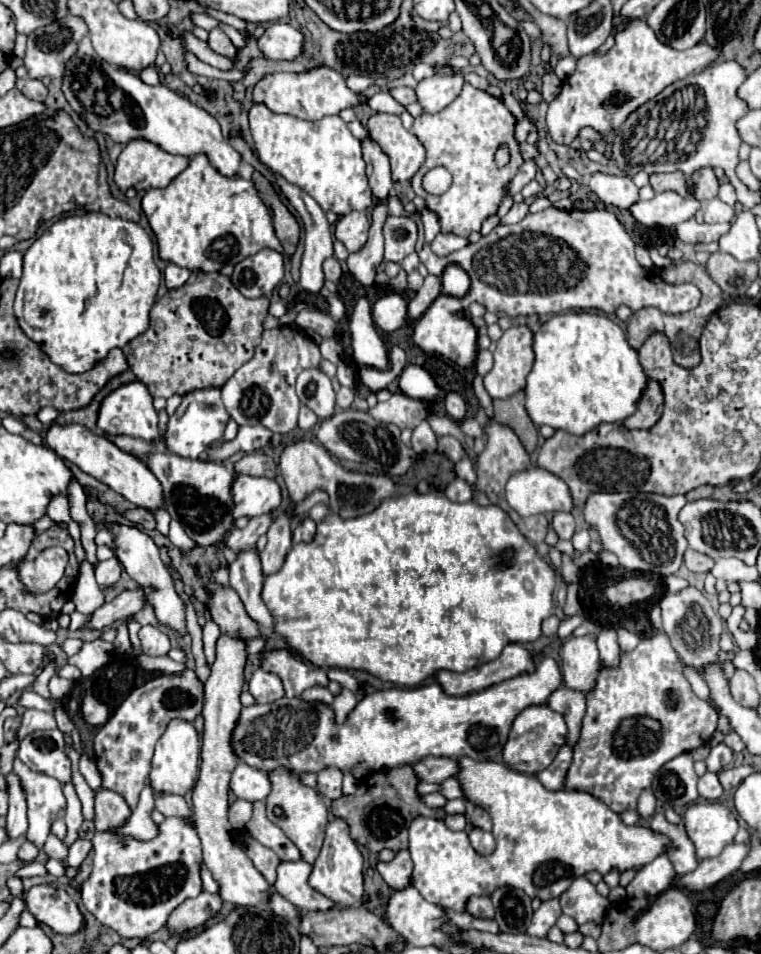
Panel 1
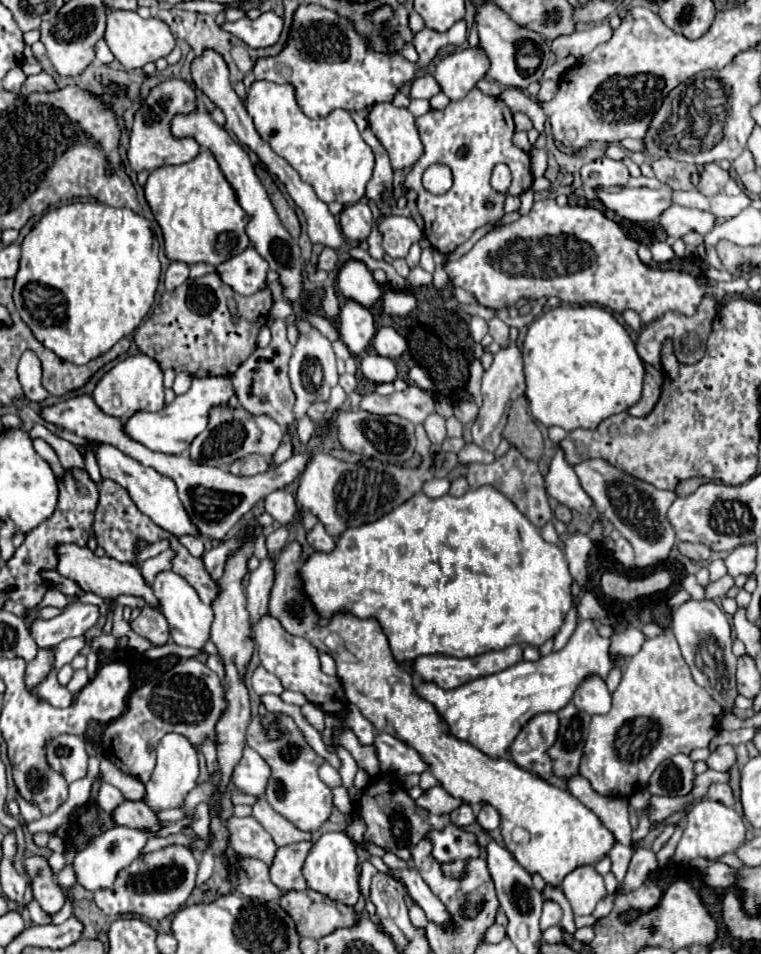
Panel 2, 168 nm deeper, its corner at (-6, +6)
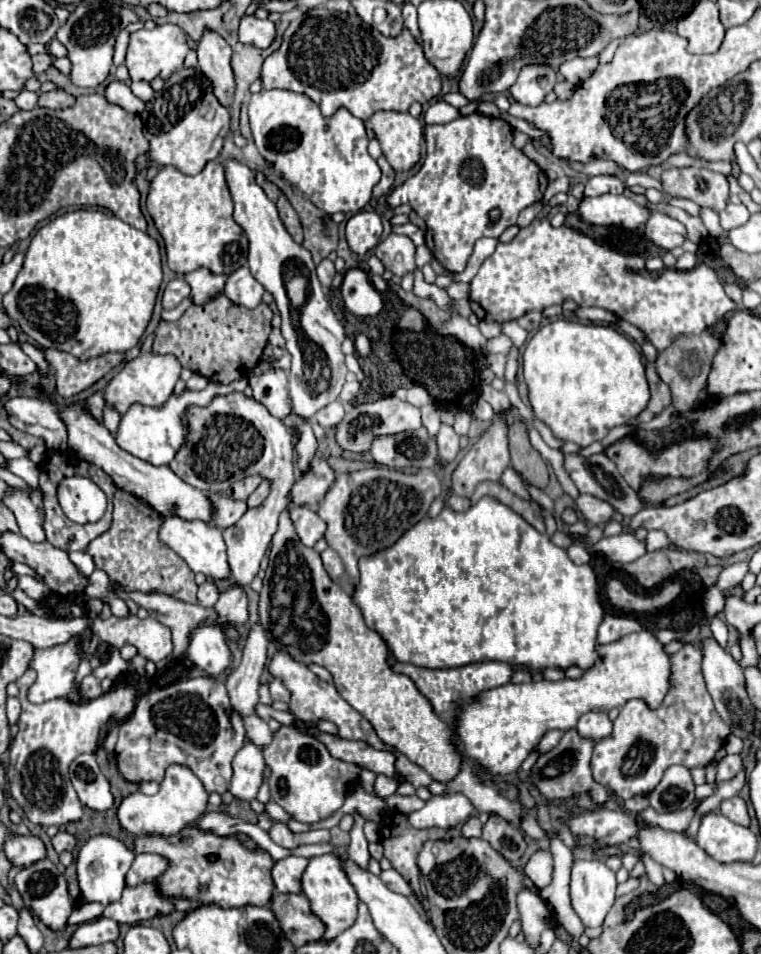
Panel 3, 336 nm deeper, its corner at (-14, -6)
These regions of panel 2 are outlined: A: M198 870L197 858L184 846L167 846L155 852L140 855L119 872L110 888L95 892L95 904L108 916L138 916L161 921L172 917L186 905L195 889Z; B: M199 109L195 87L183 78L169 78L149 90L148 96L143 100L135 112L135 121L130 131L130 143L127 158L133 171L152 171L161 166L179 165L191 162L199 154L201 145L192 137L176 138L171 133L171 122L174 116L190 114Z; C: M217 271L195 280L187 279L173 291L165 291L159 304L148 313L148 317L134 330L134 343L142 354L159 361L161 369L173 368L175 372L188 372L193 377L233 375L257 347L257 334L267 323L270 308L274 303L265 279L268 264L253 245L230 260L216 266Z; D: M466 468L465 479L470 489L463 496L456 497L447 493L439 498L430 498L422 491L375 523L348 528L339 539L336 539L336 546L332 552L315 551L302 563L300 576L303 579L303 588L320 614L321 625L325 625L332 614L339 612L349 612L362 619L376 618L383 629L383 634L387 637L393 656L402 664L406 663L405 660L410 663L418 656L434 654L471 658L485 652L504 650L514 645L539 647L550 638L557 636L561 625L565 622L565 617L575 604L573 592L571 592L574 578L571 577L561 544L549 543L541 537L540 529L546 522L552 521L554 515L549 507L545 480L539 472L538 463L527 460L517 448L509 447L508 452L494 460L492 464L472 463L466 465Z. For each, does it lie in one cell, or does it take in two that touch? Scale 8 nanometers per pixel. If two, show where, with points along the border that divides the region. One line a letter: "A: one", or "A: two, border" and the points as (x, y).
A: one
B: one
C: two, border (215, 273), (224, 283), (232, 287), (239, 294), (252, 294), (259, 288), (266, 286)
D: two, border (470, 489), (486, 484), (495, 487), (539, 529)

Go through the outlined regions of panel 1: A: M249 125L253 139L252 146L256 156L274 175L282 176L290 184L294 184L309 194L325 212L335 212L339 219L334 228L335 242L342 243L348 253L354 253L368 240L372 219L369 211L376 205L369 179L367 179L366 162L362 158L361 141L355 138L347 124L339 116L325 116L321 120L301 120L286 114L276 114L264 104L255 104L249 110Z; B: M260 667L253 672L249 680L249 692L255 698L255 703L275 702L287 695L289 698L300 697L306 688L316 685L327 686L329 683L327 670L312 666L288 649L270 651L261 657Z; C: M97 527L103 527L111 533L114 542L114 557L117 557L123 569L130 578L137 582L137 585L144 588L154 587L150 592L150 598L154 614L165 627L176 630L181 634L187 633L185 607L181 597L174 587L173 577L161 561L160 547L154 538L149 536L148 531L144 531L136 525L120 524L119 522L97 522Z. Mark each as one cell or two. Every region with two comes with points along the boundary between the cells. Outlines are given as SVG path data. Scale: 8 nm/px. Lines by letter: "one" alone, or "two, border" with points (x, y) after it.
A: two, border (368, 212), (354, 209), (339, 217)
B: two, border (259, 667), (273, 671), (280, 678), (286, 694)
C: one

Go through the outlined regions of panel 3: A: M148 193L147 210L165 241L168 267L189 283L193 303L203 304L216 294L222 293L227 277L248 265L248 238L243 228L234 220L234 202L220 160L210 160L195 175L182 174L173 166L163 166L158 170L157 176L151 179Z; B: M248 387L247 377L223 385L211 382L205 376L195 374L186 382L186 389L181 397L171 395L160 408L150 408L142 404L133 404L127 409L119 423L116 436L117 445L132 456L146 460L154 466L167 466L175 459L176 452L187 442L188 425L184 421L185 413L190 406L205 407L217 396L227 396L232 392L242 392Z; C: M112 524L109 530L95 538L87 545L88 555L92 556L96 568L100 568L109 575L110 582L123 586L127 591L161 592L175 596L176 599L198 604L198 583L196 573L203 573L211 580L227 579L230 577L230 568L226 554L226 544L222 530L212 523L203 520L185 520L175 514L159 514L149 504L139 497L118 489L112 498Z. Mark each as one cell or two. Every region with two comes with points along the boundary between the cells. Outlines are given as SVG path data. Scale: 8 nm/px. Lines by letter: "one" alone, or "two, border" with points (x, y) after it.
A: two, border (227, 276), (225, 274), (215, 274), (206, 267), (198, 267), (188, 271), (182, 277)
B: two, border (210, 381), (204, 387), (195, 391), (185, 389)
C: two, border (160, 514), (161, 522), (158, 527), (158, 536), (195, 573)

